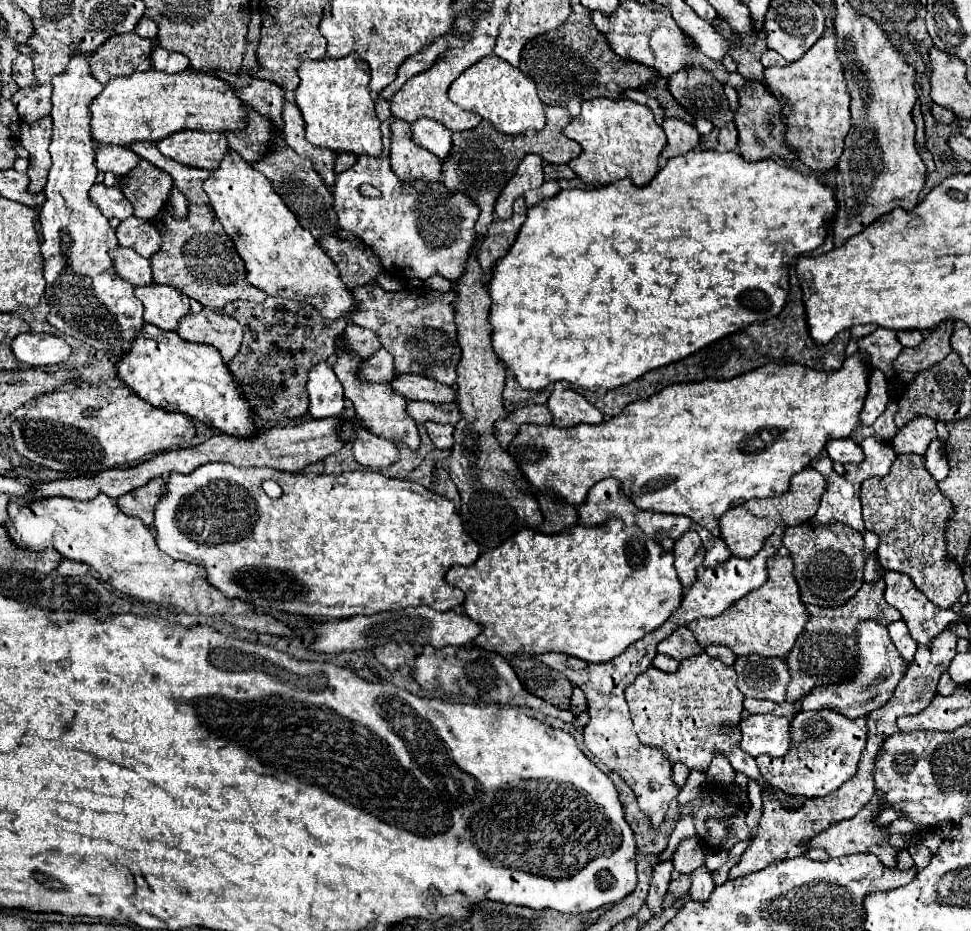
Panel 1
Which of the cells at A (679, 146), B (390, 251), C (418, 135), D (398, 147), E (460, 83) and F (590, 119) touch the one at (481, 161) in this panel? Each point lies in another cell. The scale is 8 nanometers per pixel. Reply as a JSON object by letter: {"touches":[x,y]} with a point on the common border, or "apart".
{"A":"apart","B":{"touches":[468,199]},"C":{"touches":[451,146]},"D":{"touches":[440,169]},"E":{"touches":[522,132]},"F":{"touches":[571,140]}}

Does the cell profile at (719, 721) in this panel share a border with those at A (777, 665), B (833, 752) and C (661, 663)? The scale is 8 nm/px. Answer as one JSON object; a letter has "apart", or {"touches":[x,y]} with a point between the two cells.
{"A":{"touches":[735,682]},"B":{"touches":[760,772]},"C":{"touches":[664,670]}}

